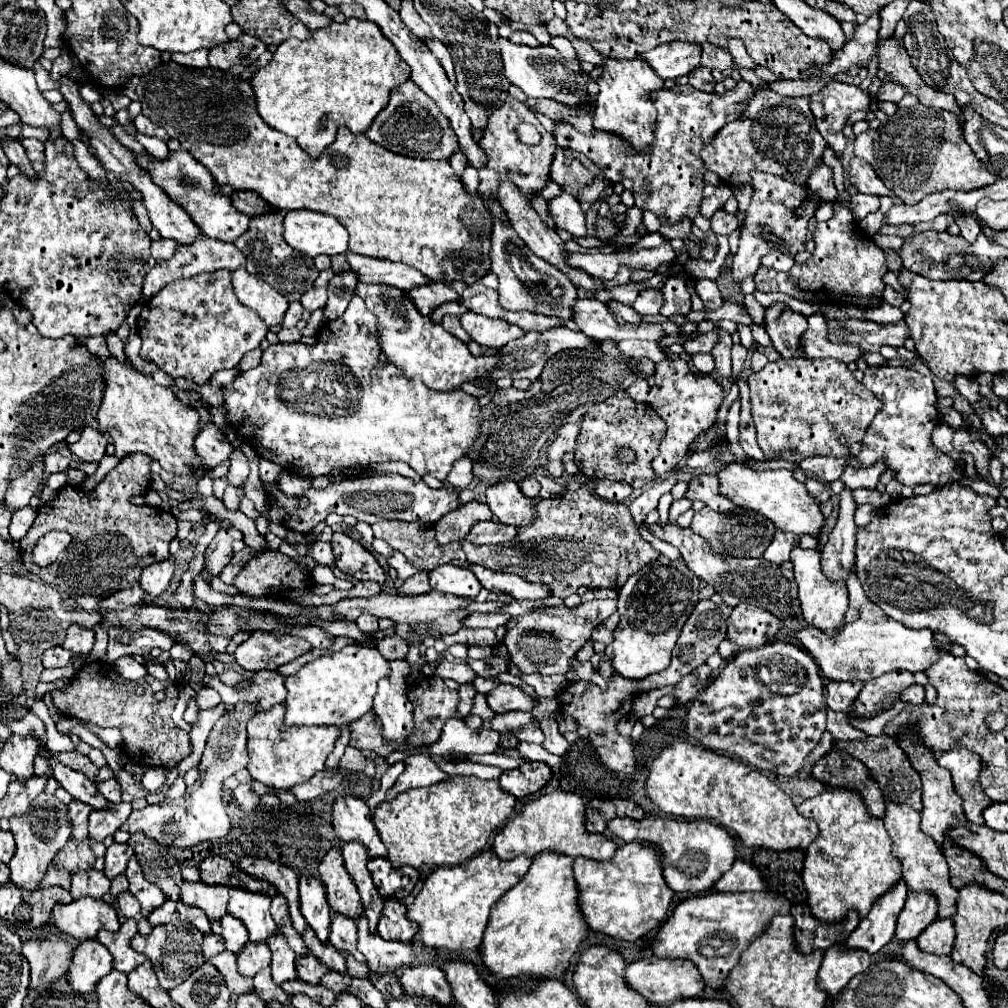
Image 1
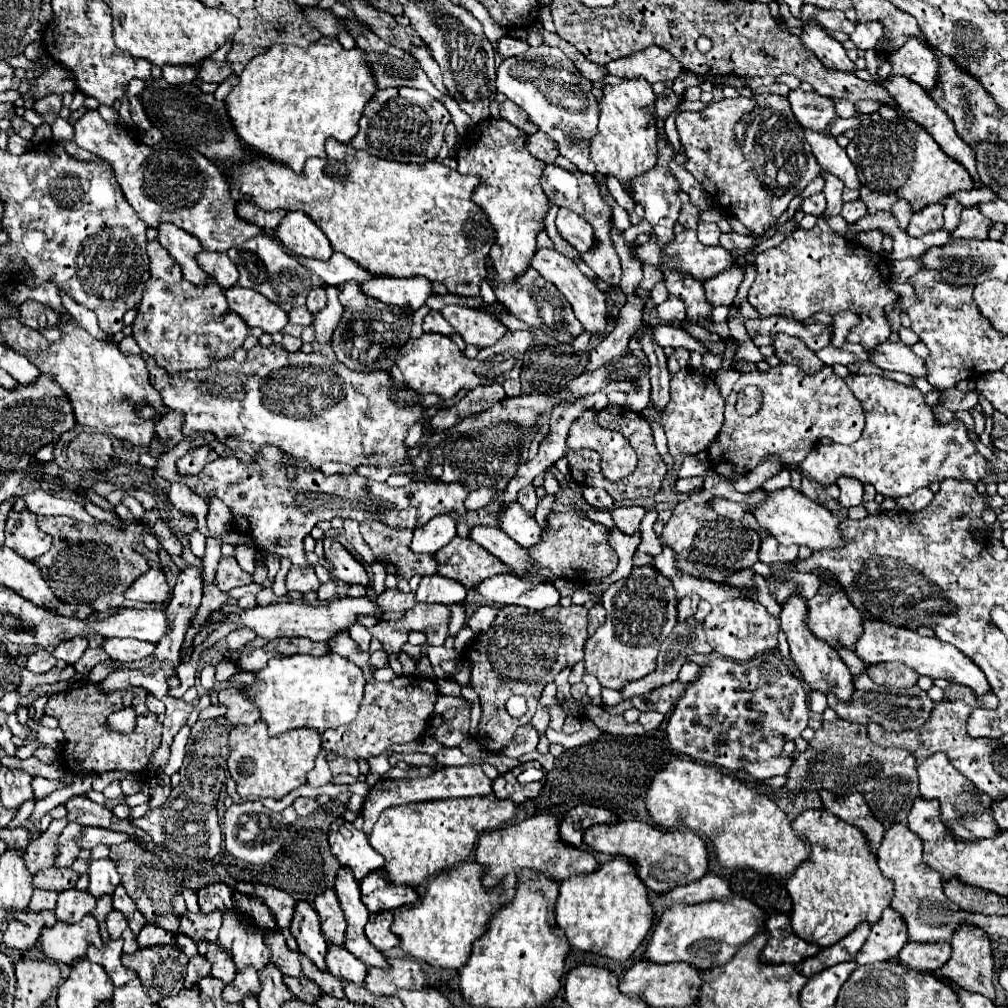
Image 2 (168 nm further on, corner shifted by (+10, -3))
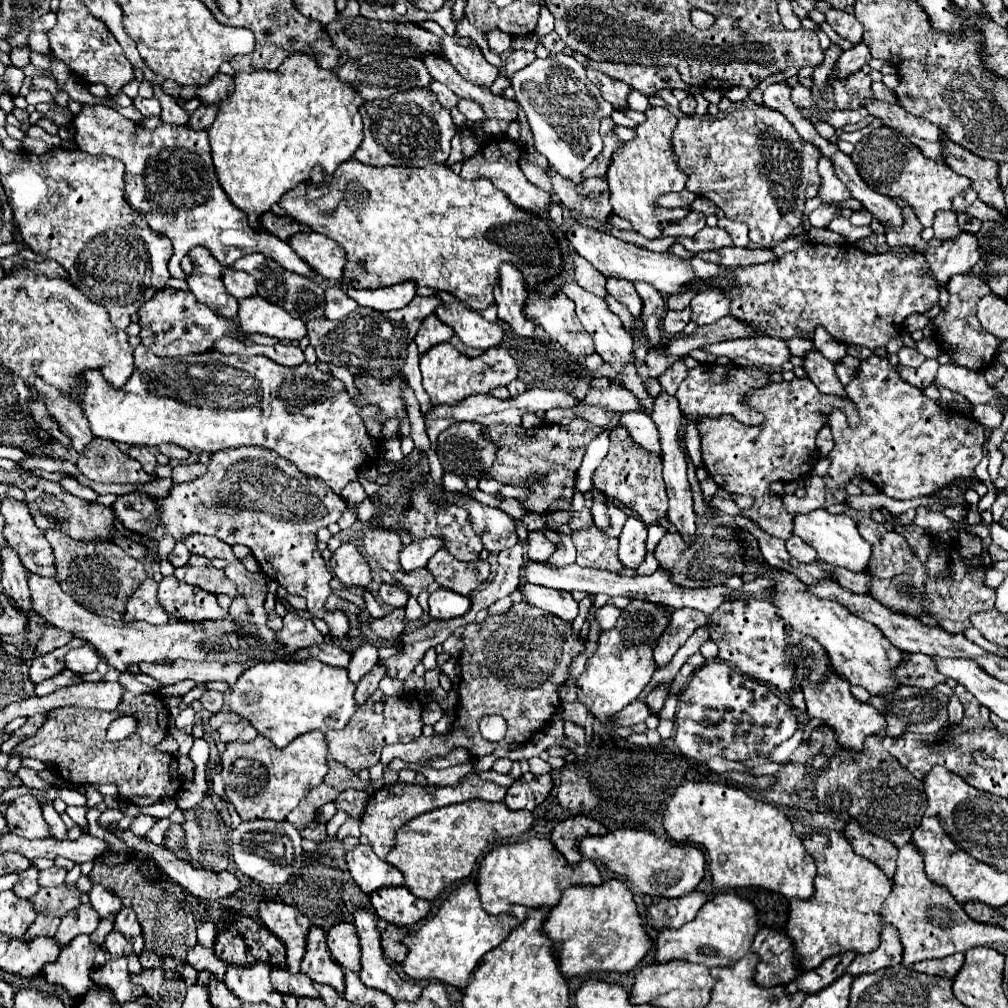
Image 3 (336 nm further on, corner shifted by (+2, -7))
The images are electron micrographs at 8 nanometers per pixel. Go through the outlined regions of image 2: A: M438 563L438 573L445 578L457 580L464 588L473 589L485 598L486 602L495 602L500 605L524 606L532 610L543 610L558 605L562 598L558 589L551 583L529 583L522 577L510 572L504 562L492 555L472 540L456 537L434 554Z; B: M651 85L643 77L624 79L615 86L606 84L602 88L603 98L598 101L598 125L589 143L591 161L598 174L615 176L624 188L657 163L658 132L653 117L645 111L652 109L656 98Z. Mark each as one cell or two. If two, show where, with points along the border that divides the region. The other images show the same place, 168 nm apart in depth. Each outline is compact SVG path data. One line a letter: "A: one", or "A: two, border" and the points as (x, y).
A: two, border (513, 574), (509, 572), (486, 577), (472, 588)
B: one

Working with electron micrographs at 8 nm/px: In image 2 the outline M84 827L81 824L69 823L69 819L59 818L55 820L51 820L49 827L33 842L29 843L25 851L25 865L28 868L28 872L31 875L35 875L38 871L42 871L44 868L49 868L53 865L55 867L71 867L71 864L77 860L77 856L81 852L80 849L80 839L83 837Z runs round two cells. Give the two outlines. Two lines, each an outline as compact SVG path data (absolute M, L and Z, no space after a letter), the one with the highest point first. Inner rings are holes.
M59 818L51 820L49 827L33 842L29 843L25 851L25 865L31 875L35 875L44 868L55 864L60 846L58 839L60 832L69 824L69 819Z
M69 823L60 832L58 855L55 859L55 867L71 867L81 852L80 839L83 837L84 827L81 824Z

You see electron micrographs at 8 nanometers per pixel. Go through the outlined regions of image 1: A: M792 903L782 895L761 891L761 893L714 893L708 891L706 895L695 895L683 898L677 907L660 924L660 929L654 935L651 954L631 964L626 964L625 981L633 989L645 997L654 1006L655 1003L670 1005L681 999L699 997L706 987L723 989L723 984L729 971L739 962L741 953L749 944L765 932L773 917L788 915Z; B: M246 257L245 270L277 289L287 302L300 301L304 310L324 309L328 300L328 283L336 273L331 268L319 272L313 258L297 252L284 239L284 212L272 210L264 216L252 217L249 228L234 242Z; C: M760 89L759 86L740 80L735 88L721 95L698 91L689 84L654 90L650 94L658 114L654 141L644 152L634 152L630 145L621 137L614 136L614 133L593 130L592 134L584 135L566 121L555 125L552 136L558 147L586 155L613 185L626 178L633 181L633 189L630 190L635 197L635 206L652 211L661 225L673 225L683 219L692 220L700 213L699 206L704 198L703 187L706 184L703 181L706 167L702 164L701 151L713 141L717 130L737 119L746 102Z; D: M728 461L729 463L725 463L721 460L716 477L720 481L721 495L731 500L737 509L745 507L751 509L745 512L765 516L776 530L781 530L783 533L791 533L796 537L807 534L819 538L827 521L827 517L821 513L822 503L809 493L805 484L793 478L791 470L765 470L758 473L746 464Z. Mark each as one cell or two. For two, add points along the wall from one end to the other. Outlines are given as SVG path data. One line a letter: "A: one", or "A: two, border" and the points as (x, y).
A: two, border (651, 954), (654, 953), (659, 957), (689, 959), (698, 968), (698, 972), (707, 986)
B: two, border (319, 272), (312, 284), (300, 297), (300, 300)
C: one
D: one

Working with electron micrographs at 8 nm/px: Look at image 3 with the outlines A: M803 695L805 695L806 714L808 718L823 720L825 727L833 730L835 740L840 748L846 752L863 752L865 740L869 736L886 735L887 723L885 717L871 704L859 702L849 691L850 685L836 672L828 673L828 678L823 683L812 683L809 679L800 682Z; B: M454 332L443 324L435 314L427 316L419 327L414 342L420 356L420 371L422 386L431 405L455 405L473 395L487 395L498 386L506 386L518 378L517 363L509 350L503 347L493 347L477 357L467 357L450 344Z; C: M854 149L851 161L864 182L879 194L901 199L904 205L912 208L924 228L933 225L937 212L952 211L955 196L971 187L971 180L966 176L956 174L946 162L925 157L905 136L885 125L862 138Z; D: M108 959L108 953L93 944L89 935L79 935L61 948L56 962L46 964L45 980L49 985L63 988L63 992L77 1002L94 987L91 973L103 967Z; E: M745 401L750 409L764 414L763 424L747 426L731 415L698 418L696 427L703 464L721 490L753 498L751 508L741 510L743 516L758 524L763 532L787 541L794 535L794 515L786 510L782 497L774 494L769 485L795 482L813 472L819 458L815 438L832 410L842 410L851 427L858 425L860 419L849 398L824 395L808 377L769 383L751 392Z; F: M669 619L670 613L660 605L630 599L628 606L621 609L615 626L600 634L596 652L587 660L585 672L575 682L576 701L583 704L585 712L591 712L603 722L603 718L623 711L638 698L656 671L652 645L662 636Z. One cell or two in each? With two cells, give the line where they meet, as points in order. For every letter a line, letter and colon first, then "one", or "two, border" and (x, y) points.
A: one
B: two, border (448, 342), (445, 341), (433, 345), (420, 357)
C: one
D: one
E: one
F: one

